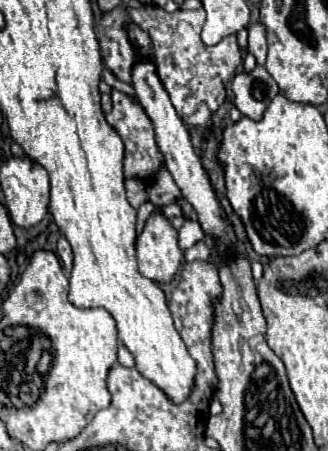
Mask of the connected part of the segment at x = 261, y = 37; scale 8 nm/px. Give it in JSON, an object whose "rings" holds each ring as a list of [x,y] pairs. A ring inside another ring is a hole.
{"rings":[[[259,23],[249,25],[249,53],[255,55],[257,65],[263,65],[267,59],[267,39],[265,39],[265,29]]]}

